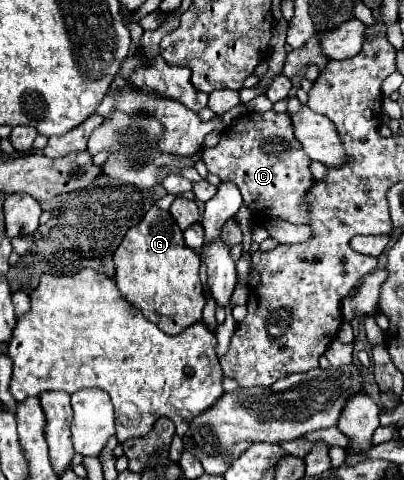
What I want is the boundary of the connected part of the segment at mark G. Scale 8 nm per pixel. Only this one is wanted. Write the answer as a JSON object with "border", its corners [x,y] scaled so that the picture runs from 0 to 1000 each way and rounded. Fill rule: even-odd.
{"border":[[[389,429],[374,433],[374,442],[359,446],[359,454],[329,471],[304,504],[295,508],[295,517],[280,529],[280,546],[285,546],[285,592],[290,600],[309,613],[309,621],[334,633],[354,658],[374,671],[384,671],[408,696],[443,696],[453,692],[463,679],[483,675],[498,667],[502,654],[502,638],[507,638],[507,608],[502,608],[502,592],[493,583],[493,529],[473,517],[458,513],[453,504],[453,483],[448,475],[433,467],[433,458],[423,454],[423,446],[413,438],[394,438]]]}

